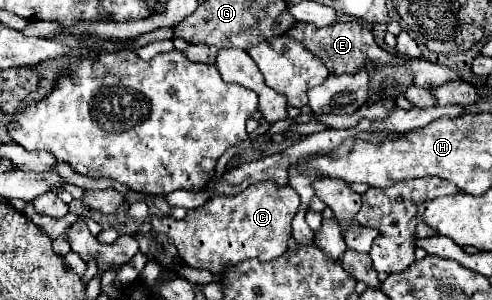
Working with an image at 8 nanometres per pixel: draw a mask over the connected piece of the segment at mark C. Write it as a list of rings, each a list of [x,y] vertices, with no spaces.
[[[261,181],[261,183],[249,185],[239,195],[211,197],[205,205],[187,211],[187,215],[181,221],[177,221],[173,217],[163,217],[163,219],[151,217],[147,213],[147,205],[143,201],[133,203],[129,207],[129,217],[135,221],[151,219],[153,233],[167,233],[175,241],[175,245],[179,249],[179,257],[185,265],[195,267],[195,269],[207,269],[211,273],[221,273],[225,267],[235,265],[235,263],[245,261],[245,259],[251,259],[251,257],[261,259],[261,261],[271,261],[271,259],[281,257],[287,251],[287,237],[291,231],[291,219],[295,217],[297,209],[299,209],[299,195],[295,193],[295,189],[281,187],[281,185],[271,183],[271,181]]]

